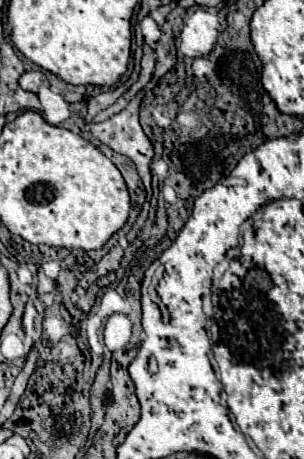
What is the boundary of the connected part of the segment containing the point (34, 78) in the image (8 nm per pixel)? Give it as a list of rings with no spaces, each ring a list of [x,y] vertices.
[[[29,71],[29,73],[23,73],[23,75],[21,75],[19,85],[21,85],[21,89],[25,89],[25,91],[37,93],[37,89],[39,89],[39,85],[41,85],[43,81],[45,81],[45,75],[43,75],[41,71]]]

